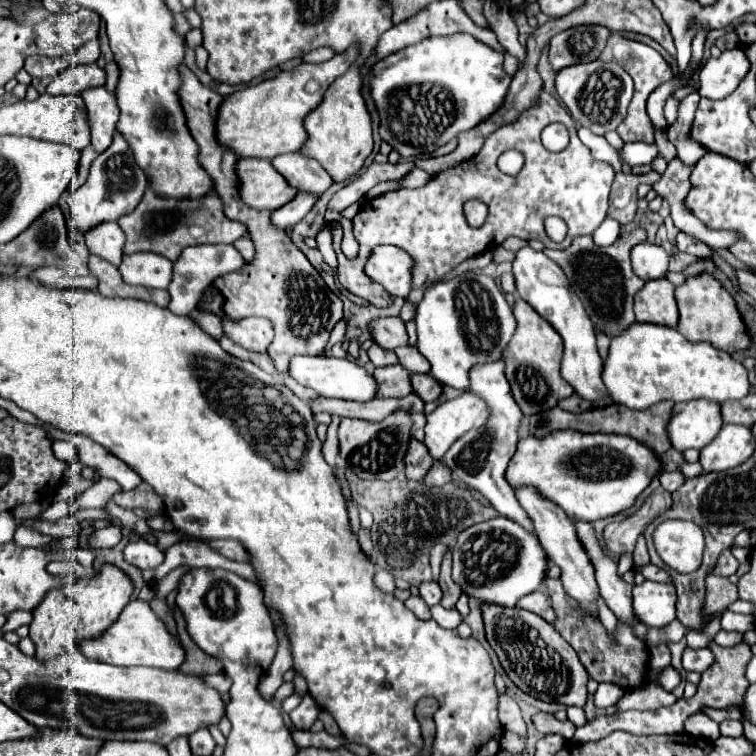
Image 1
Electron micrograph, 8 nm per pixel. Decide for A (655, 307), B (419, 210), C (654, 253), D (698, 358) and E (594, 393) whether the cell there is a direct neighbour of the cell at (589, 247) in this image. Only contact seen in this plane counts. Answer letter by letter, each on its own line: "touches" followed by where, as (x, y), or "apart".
A: touches (633, 302)
B: touches (570, 245)
C: touches (630, 262)
D: touches (625, 330)
E: touches (571, 289)

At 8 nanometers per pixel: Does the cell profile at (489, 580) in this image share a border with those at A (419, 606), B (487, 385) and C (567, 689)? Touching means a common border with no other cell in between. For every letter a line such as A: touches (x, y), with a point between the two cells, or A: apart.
A: apart
B: touches (517, 523)
C: touches (499, 604)

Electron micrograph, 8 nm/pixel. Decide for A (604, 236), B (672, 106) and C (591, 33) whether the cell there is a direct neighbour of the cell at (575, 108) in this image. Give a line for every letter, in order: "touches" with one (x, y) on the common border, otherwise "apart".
A: apart
B: apart
C: touches (575, 64)

